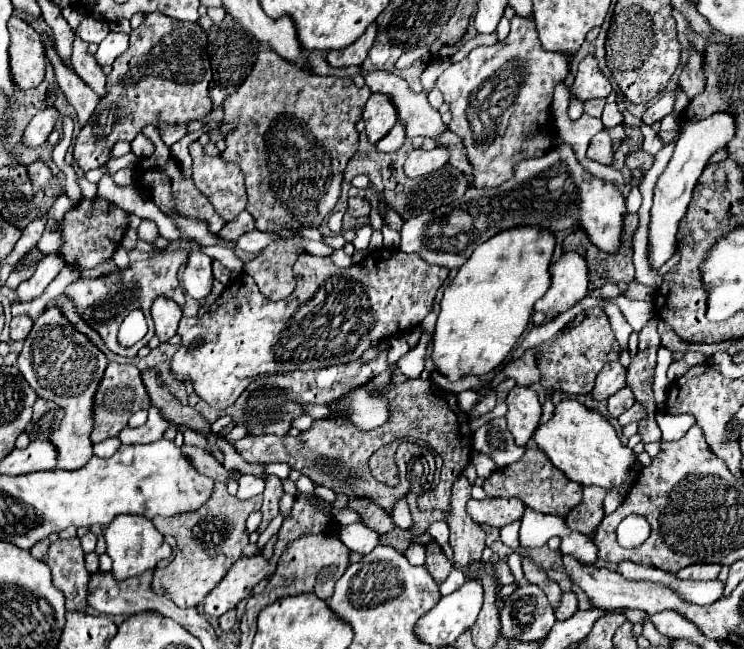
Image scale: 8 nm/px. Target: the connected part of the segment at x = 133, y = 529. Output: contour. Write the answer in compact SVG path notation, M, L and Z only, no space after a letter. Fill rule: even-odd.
M117 515L117 519L113 519L105 529L105 541L107 541L107 553L113 559L115 579L129 579L141 575L143 571L153 569L161 559L169 557L169 545L163 541L163 535L157 531L151 519L145 519L141 515ZM143 563L149 565L141 567Z

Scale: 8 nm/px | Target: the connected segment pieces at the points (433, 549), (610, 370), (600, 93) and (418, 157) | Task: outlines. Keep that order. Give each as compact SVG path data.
M431 543L427 545L427 563L425 563L427 571L431 573L431 577L437 581L437 583L443 583L445 577L449 575L449 571L453 569L449 559L445 557L443 549L437 545L437 543Z
M619 361L607 363L599 371L599 375L597 375L593 397L595 399L607 399L607 397L611 397L613 393L617 393L619 389L625 387L625 379L627 379L627 369Z
M587 55L579 63L579 71L575 75L571 93L581 101L587 101L593 97L607 97L611 93L611 81L603 75L593 55Z
M439 145L433 151L425 151L425 149L415 149L409 153L407 161L405 161L405 173L409 177L419 177L419 175L427 175L431 171L441 169L445 163L449 161L449 149Z

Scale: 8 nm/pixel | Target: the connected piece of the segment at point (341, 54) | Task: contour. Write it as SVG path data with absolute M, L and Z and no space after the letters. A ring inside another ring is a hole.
M371 23L367 27L367 31L349 47L341 49L341 51L329 51L327 53L327 61L333 67L349 67L349 65L361 65L367 57L367 51L371 49L373 41L377 35L377 23Z

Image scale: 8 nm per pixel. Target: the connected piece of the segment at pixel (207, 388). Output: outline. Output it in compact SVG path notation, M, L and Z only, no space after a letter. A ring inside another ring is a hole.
M379 249L347 269L337 267L329 257L301 253L293 265L293 275L297 287L281 301L269 301L263 297L253 277L243 273L217 297L203 317L183 317L177 331L183 341L171 361L175 377L181 381L189 377L195 393L203 401L215 409L227 409L257 375L275 375L295 369L307 371L355 361L373 341L391 339L393 335L403 335L407 329L417 327L433 311L435 293L447 279L449 271L425 263L417 253Z

